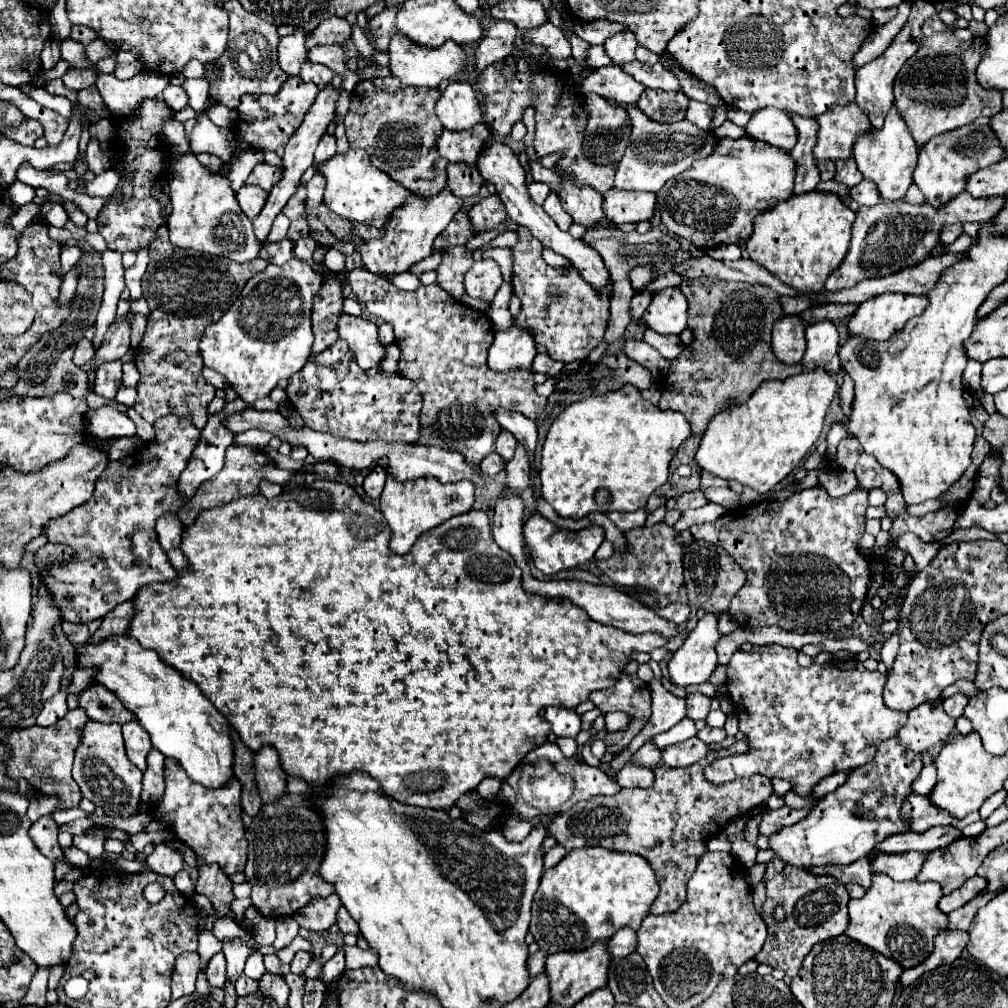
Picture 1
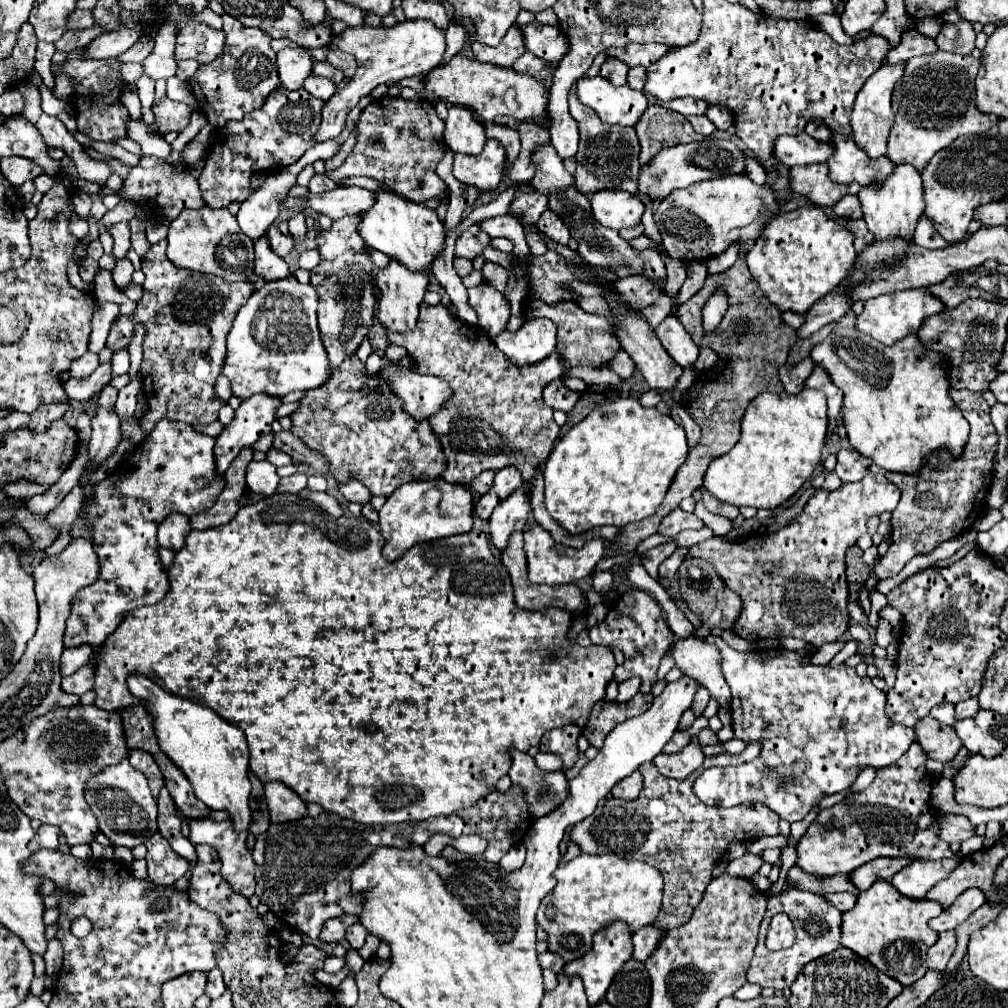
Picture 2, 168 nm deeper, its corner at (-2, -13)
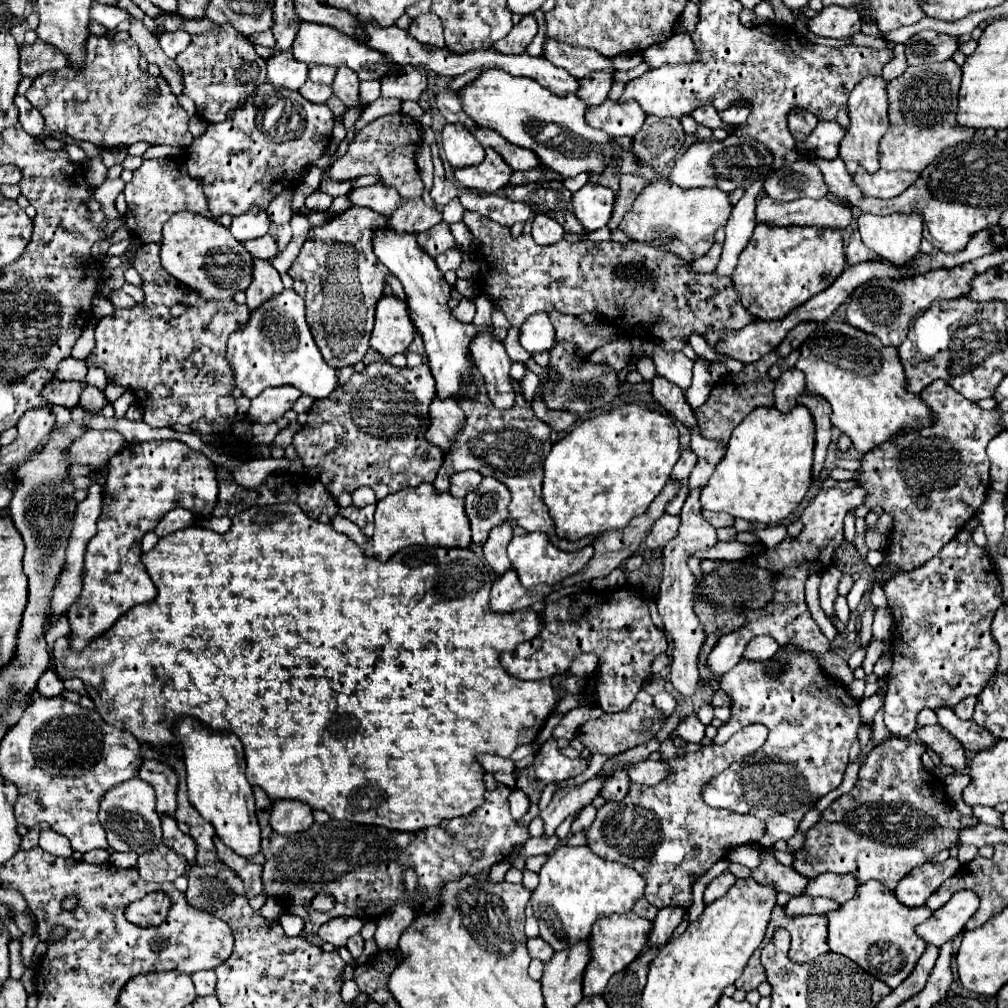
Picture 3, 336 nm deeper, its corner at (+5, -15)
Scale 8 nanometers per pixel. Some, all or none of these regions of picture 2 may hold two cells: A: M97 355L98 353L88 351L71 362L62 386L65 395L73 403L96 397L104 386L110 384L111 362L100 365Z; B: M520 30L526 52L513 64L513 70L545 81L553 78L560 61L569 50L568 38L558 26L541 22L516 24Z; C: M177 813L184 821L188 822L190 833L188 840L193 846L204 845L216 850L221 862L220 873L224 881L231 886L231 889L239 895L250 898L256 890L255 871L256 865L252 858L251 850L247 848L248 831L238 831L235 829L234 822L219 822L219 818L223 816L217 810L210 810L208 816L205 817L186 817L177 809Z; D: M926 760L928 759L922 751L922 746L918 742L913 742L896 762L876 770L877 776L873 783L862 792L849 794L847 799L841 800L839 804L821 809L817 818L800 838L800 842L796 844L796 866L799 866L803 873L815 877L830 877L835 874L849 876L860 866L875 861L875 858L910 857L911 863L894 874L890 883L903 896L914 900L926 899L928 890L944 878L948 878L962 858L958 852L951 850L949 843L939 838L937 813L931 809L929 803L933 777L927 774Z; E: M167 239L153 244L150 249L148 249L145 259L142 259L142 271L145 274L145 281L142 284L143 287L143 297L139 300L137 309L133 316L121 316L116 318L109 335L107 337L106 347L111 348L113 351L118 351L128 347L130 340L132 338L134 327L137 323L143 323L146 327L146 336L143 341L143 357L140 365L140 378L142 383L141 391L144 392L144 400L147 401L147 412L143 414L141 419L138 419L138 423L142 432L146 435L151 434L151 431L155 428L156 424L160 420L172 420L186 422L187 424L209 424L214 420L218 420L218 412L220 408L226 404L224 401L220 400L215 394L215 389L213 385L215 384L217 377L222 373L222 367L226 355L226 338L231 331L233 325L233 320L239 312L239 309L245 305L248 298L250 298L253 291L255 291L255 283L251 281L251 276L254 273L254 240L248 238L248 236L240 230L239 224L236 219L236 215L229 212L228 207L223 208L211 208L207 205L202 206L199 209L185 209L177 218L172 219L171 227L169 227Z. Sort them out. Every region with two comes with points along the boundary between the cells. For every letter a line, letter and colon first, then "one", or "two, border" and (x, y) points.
A: two, border (100, 365), (86, 376), (66, 376)
B: two, border (526, 51), (534, 53), (543, 60), (559, 62)
C: one
D: two, border (957, 854), (952, 857), (936, 859), (912, 859)
E: two, border (167, 239), (166, 257), (174, 265), (206, 274), (216, 274), (226, 283), (250, 279)

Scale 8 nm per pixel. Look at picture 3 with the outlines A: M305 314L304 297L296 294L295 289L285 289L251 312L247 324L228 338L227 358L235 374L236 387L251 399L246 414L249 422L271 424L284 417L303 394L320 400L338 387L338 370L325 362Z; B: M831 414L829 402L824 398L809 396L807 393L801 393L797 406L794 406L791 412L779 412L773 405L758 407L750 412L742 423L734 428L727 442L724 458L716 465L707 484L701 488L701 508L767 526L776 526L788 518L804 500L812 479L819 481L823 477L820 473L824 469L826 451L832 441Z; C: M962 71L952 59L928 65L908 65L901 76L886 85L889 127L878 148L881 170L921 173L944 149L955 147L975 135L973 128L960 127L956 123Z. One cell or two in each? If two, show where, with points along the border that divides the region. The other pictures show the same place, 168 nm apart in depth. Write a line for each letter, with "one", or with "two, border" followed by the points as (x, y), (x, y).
A: two, border (302, 394), (294, 385), (284, 384), (266, 387), (251, 399)
B: two, border (797, 404), (800, 403), (807, 409), (814, 424), (811, 468), (813, 477)
C: one

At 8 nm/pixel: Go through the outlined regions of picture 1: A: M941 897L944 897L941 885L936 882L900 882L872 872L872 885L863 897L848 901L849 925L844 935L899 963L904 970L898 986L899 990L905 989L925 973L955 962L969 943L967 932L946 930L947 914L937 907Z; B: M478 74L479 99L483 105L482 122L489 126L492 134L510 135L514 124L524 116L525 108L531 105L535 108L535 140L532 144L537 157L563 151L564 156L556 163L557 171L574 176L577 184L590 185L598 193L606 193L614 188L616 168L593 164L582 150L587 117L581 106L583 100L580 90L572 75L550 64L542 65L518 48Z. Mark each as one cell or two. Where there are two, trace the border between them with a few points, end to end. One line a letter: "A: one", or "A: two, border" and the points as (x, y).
A: two, border (945, 930), (942, 929), (934, 937), (932, 950), (919, 964), (904, 969)
B: one

